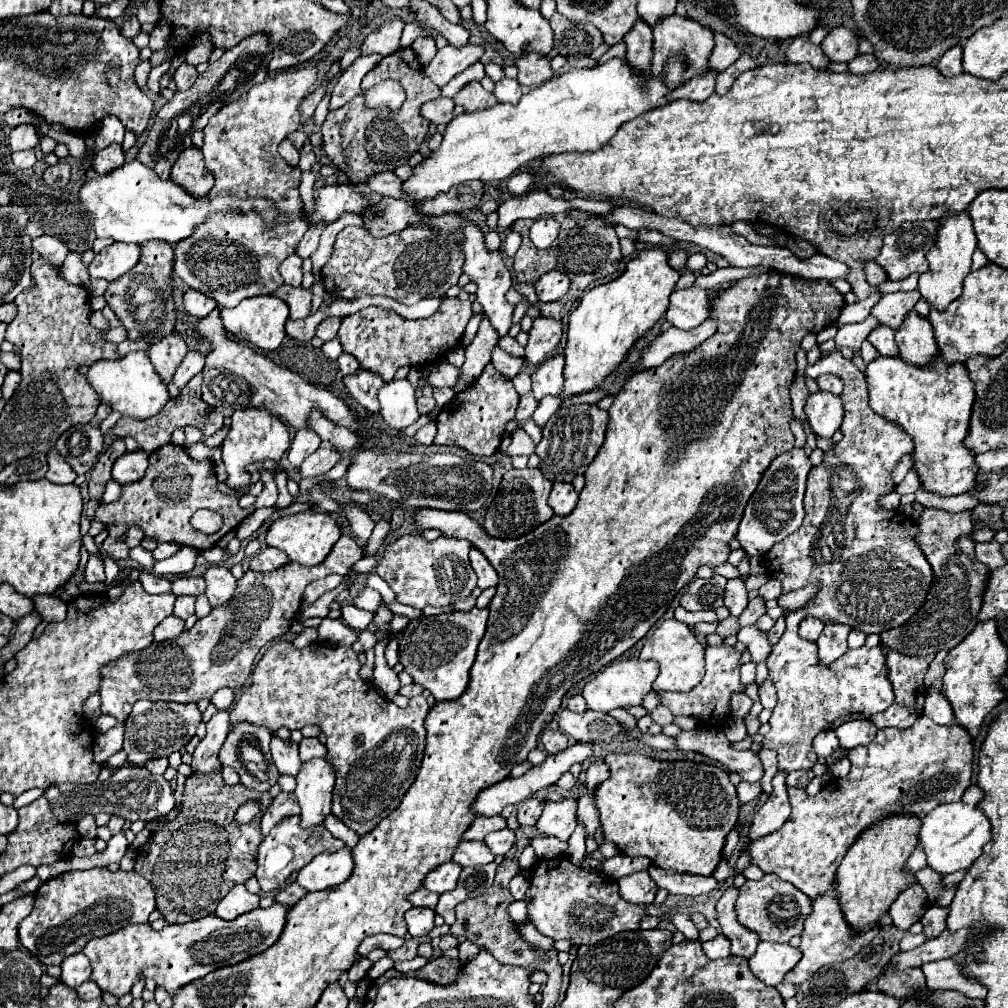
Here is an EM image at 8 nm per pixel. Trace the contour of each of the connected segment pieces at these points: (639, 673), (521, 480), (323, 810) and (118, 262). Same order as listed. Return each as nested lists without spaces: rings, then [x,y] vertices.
[[[624,658],[624,660],[614,660],[610,662],[602,672],[596,674],[594,680],[590,680],[584,690],[582,696],[588,702],[588,710],[600,710],[600,712],[608,712],[612,708],[624,708],[624,706],[638,706],[644,698],[644,694],[648,694],[652,690],[652,682],[658,676],[658,662],[652,660],[640,660],[640,658]]]
[[[524,468],[524,470],[508,470],[502,476],[498,494],[494,496],[492,504],[488,506],[484,528],[494,538],[518,538],[528,532],[532,532],[536,526],[544,524],[554,516],[552,508],[548,506],[548,494],[550,494],[552,482],[542,476],[540,468]]]
[[[324,758],[304,762],[296,776],[296,800],[302,808],[302,828],[322,826],[322,820],[332,814],[332,790],[334,790],[334,768]]]
[[[114,242],[112,246],[104,248],[94,256],[94,260],[88,266],[88,274],[90,278],[104,278],[108,282],[114,282],[128,270],[132,270],[138,264],[138,258],[140,258],[138,244]]]

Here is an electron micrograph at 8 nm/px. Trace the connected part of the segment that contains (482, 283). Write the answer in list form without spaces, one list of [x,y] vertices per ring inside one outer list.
[[[444,214],[444,216],[430,216],[430,218],[424,218],[422,222],[418,224],[428,224],[432,226],[434,230],[442,230],[442,232],[452,232],[452,230],[458,230],[462,228],[466,234],[464,234],[464,242],[462,242],[462,252],[466,256],[466,262],[464,262],[464,274],[470,276],[472,282],[478,284],[478,292],[476,292],[476,300],[478,304],[484,308],[484,314],[486,318],[490,320],[492,328],[498,332],[498,336],[506,336],[510,326],[512,326],[512,312],[514,312],[514,306],[506,302],[504,294],[506,290],[512,286],[512,278],[510,278],[510,272],[504,264],[504,258],[502,254],[496,250],[496,252],[486,252],[484,248],[484,234],[480,232],[480,228],[472,222],[466,222],[460,214]]]

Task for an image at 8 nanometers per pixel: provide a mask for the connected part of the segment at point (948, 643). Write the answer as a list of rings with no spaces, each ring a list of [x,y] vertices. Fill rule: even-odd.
[[[924,508],[922,514],[916,520],[918,524],[918,546],[922,548],[926,560],[932,566],[932,588],[928,590],[926,602],[922,604],[922,608],[918,608],[918,612],[902,626],[886,630],[880,634],[880,646],[884,648],[894,648],[894,652],[906,652],[906,656],[928,656],[928,654],[938,654],[940,650],[952,650],[954,646],[958,646],[958,642],[962,642],[970,630],[974,630],[976,622],[978,622],[978,612],[982,608],[982,592],[986,588],[986,580],[990,576],[990,568],[984,566],[980,560],[976,560],[974,556],[974,540],[968,538],[974,532],[974,524],[970,518],[970,512],[960,512],[960,514],[950,514],[944,510],[934,510],[934,508]]]

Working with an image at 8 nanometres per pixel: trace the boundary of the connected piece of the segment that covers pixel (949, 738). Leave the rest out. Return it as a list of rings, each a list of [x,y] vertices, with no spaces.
[[[920,716],[912,728],[882,728],[868,746],[850,750],[848,758],[852,762],[850,774],[846,778],[830,780],[816,796],[808,796],[804,788],[788,786],[788,798],[792,806],[790,818],[778,832],[758,838],[748,846],[750,864],[756,864],[764,874],[776,874],[782,880],[794,884],[810,900],[816,900],[818,896],[828,892],[830,884],[836,882],[838,864],[842,862],[846,848],[850,848],[854,840],[858,840],[860,832],[894,814],[916,814],[920,820],[924,820],[924,816],[938,804],[960,802],[972,780],[970,734],[956,724],[934,724],[926,716]]]

